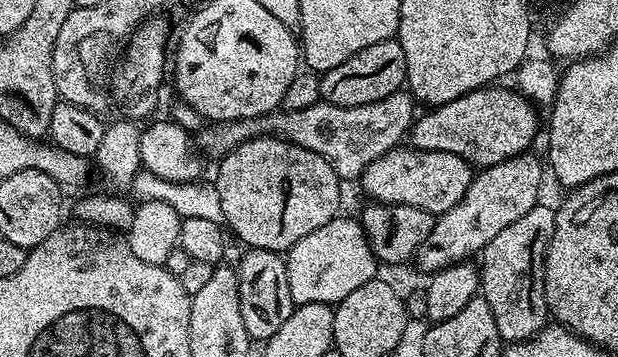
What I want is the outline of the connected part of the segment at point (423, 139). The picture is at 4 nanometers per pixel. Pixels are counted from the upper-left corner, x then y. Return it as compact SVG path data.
M505 85L480 87L441 107L426 110L426 115L418 114L411 128L412 146L419 151L455 153L477 169L526 154L537 135L538 108L512 86L501 86Z

